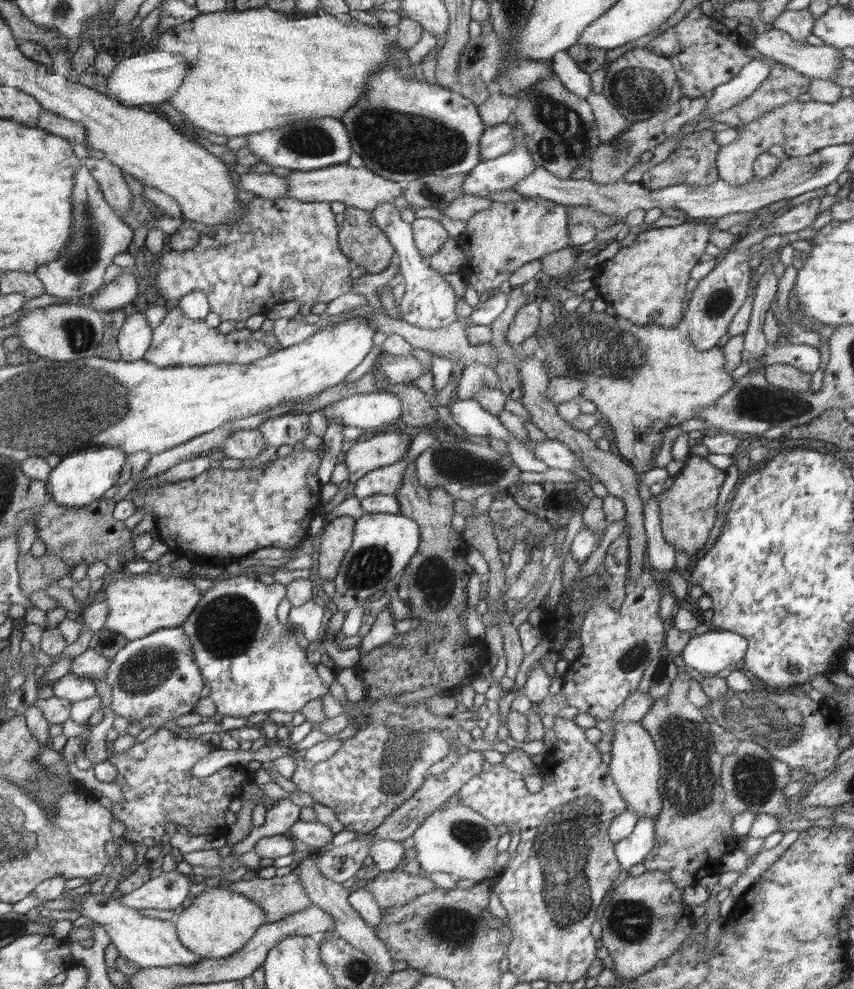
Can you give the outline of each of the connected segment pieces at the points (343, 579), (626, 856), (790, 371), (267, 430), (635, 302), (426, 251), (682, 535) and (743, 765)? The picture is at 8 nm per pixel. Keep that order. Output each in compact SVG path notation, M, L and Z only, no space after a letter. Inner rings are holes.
M365 512L355 519L354 536L351 550L348 550L339 574L333 580L336 593L332 600L339 612L348 612L352 607L358 607L375 592L383 590L390 580L400 577L422 545L419 524L401 513Z
M648 816L639 818L632 835L614 845L616 856L625 871L640 864L655 848L655 822Z
M774 364L763 369L772 386L797 394L811 390L812 374L802 372L790 364Z
M306 413L280 415L268 417L258 425L258 432L263 433L263 438L270 446L279 448L284 444L294 446L303 442L308 433L308 415Z
M686 219L685 223L683 223L681 226L671 228L654 228L639 234L632 246L621 248L621 250L618 250L616 256L612 256L610 260L606 260L606 262L600 264L596 269L593 280L596 290L598 290L599 298L608 302L608 304L611 304L615 310L616 315L619 317L626 317L626 319L638 325L657 324L660 326L664 325L668 328L675 327L676 324L682 320L682 314L684 314L684 312L682 312L682 308L684 308L684 298L686 298L686 282L690 280L690 270L692 270L692 268L694 268L698 262L701 262L700 256L704 254L706 246L708 246L708 238L711 238L710 230L706 228L706 224L709 224L710 228L709 220L695 220L693 223L691 223L688 219Z
M430 218L414 220L413 231L418 252L424 259L437 254L449 238L444 226Z
M689 454L686 458L686 468L682 468L674 476L670 488L666 492L655 495L664 538L678 552L684 551L692 556L696 554L696 550L704 548L708 534L716 522L716 502L724 478L726 478L726 470L716 468L704 457Z
M750 740L739 742L734 754L723 758L722 784L727 793L724 808L728 814L736 816L742 812L752 814L788 814L792 810L792 803L782 794L784 784L792 782L788 764L778 760L763 745L758 745Z

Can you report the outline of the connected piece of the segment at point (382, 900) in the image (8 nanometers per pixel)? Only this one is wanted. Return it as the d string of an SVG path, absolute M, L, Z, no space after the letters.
M380 871L363 886L372 892L380 908L404 906L416 897L436 889L436 883L422 875L411 875L403 871Z

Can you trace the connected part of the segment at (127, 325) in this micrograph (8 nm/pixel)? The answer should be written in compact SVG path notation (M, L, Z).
M138 311L127 316L118 334L118 348L121 360L137 362L150 350L154 330L148 324L144 313Z

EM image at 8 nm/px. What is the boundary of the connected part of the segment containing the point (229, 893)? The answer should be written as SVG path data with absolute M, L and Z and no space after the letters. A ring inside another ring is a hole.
M228 885L210 887L177 911L173 923L185 946L204 959L228 957L248 944L248 940L267 922L267 913L255 901L234 892Z

